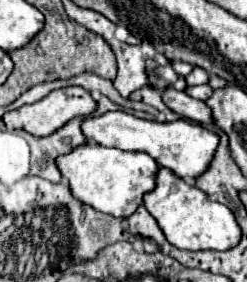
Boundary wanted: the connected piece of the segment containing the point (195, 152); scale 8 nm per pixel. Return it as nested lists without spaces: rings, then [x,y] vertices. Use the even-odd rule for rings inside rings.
[[[106,112],[104,116],[90,116],[82,124],[82,132],[88,140],[94,140],[102,146],[110,146],[118,150],[132,150],[132,152],[146,152],[154,160],[158,160],[160,166],[172,170],[184,180],[194,180],[202,172],[206,172],[220,142],[220,136],[216,132],[210,132],[204,126],[188,122],[188,120],[160,124],[154,120],[136,118],[126,112]]]

